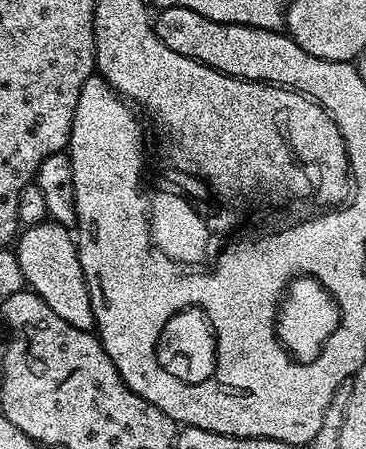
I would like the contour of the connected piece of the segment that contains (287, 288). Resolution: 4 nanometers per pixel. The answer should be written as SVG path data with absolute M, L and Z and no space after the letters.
M301 272L293 274L289 282L283 282L283 293L277 297L275 311L271 312L268 320L288 363L311 366L325 362L325 353L329 344L336 341L336 332L339 332L344 318L343 303L336 287L326 279L319 282L312 272Z

